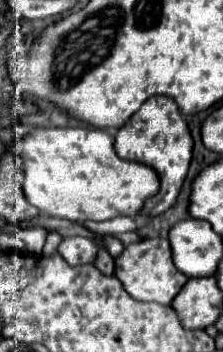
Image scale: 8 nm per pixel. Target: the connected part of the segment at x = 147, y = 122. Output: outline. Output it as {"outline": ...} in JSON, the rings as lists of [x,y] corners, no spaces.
{"outline":[[[166,95],[150,97],[136,111],[136,115],[132,115],[130,123],[126,123],[124,127],[120,127],[116,131],[116,143],[114,143],[116,153],[122,159],[150,165],[160,175],[160,183],[162,183],[160,193],[146,201],[146,205],[142,209],[144,215],[156,217],[174,205],[178,191],[180,191],[180,187],[186,179],[186,173],[188,173],[188,165],[192,159],[192,145],[194,145],[192,135],[188,131],[186,121],[182,119],[182,113],[180,113],[176,101],[172,97],[166,97]]]}

